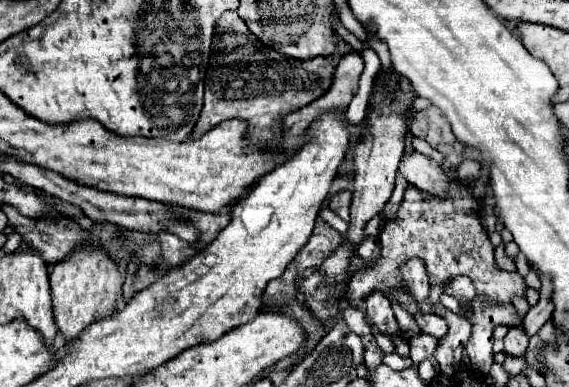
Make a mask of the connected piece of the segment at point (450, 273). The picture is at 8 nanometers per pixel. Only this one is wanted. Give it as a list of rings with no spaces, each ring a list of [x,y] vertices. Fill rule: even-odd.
[[[413,186],[405,190],[405,198],[401,204],[401,210],[395,220],[389,220],[381,234],[379,234],[379,258],[373,268],[365,272],[357,272],[357,276],[351,278],[347,286],[347,300],[351,306],[361,306],[365,298],[373,292],[379,290],[379,280],[385,280],[385,274],[393,274],[395,268],[413,256],[419,256],[427,262],[427,272],[431,278],[431,286],[435,292],[431,292],[429,302],[425,302],[419,310],[421,312],[431,312],[433,306],[441,304],[441,294],[445,282],[457,278],[457,276],[469,276],[471,282],[477,288],[479,296],[485,296],[489,304],[511,304],[513,296],[525,298],[525,282],[521,276],[507,274],[497,268],[493,260],[493,246],[489,242],[487,232],[481,226],[479,220],[479,210],[481,204],[473,198],[469,190],[465,190],[465,196],[461,200],[437,200]]]

